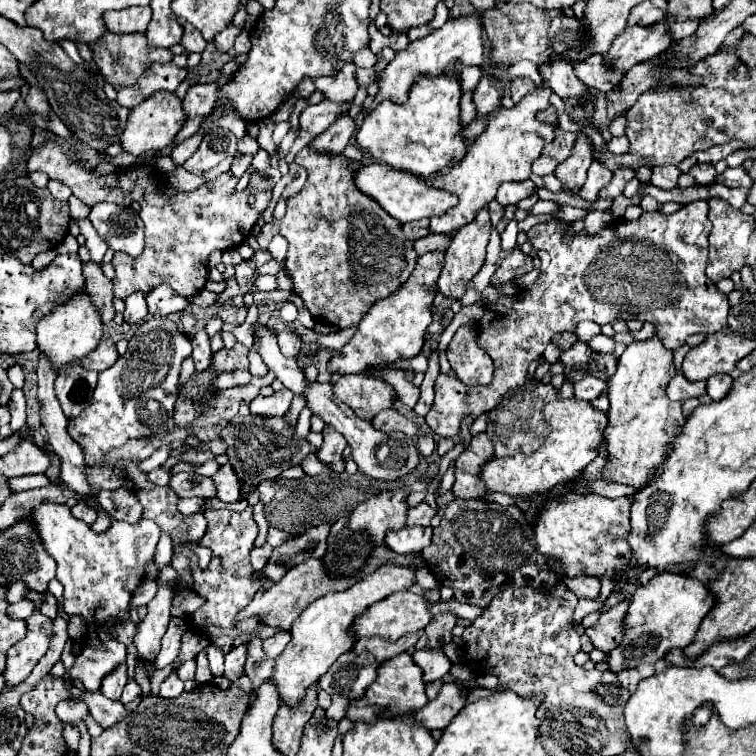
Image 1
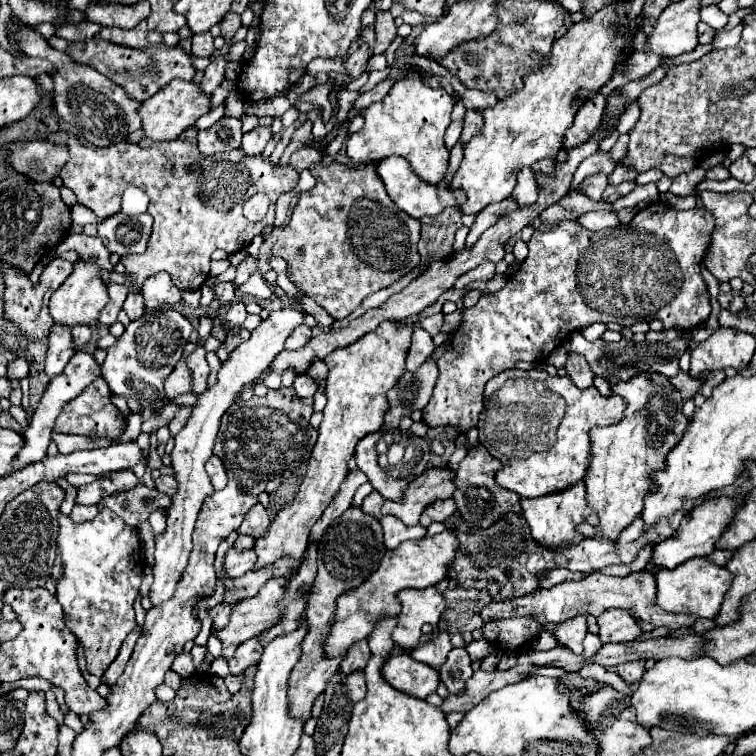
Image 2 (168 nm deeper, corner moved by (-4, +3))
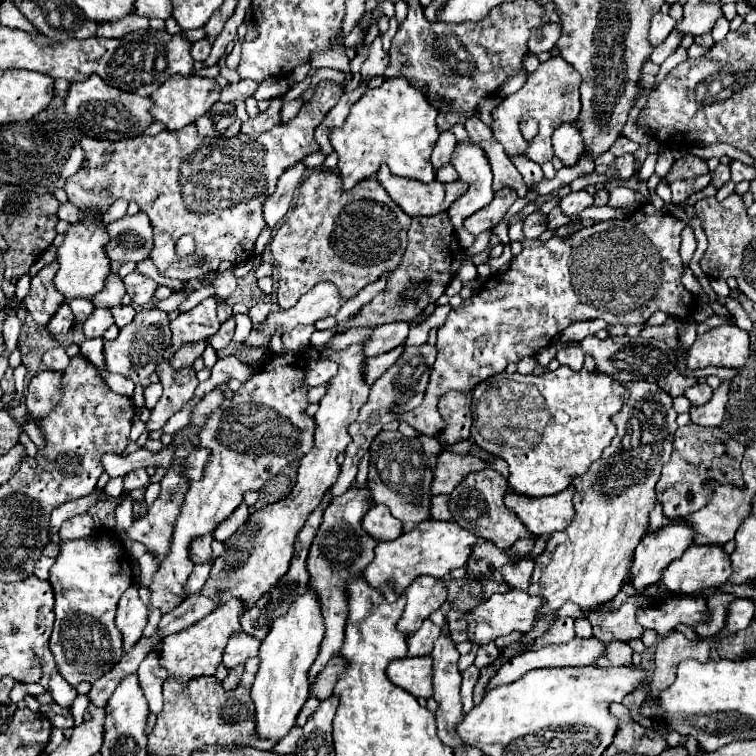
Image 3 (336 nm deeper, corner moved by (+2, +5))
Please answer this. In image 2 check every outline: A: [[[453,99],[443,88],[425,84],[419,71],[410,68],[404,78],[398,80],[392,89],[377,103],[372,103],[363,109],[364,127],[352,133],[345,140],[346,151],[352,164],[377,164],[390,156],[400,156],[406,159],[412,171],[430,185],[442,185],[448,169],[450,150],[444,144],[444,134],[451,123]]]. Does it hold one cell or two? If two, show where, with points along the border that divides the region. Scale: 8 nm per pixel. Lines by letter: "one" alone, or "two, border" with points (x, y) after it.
A: one

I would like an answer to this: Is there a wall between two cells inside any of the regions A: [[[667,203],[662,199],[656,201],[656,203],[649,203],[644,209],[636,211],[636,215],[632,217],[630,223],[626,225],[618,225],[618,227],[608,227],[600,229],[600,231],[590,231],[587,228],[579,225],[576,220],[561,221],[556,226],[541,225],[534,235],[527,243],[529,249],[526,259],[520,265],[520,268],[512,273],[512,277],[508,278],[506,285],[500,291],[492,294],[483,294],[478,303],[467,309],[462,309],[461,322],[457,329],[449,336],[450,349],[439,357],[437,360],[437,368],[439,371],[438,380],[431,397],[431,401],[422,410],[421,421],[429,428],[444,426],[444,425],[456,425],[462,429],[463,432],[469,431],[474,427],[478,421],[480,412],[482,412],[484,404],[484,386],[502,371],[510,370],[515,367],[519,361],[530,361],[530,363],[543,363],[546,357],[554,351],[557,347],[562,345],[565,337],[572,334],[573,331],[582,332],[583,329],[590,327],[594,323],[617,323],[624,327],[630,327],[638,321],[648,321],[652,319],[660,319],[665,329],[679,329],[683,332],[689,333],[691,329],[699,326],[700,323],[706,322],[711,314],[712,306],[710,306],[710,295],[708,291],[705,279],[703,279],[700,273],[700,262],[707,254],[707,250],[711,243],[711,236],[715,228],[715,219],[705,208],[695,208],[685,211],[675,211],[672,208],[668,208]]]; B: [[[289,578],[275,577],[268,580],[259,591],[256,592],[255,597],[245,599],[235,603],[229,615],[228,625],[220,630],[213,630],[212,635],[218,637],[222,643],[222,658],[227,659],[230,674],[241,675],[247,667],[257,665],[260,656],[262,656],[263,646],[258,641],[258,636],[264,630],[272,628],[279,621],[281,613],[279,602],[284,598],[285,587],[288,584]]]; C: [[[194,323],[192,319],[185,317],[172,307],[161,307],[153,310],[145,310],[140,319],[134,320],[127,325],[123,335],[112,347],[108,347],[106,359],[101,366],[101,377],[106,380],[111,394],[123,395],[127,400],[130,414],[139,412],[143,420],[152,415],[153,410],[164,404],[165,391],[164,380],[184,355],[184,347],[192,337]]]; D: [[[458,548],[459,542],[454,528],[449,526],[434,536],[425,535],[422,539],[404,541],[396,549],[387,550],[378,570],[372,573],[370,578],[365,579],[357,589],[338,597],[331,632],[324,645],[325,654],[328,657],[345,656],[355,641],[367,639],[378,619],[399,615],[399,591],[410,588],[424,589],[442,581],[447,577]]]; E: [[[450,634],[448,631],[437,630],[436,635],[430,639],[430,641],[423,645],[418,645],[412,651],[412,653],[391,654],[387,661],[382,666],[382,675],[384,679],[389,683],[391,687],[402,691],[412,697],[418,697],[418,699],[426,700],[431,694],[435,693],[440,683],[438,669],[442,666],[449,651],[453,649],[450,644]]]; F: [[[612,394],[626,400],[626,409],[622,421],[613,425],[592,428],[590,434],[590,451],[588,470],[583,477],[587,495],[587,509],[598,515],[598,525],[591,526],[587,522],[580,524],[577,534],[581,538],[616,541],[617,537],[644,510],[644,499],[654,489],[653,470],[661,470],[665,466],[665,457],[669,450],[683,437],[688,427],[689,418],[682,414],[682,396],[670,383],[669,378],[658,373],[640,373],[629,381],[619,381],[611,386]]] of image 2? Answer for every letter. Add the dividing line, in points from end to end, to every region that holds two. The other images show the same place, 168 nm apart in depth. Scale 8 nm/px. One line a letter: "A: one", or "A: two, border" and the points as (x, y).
A: one
B: two, border (257, 638), (248, 638), (241, 643), (228, 660)
C: one
D: one
E: two, border (409, 656), (429, 664), (436, 670)
F: one

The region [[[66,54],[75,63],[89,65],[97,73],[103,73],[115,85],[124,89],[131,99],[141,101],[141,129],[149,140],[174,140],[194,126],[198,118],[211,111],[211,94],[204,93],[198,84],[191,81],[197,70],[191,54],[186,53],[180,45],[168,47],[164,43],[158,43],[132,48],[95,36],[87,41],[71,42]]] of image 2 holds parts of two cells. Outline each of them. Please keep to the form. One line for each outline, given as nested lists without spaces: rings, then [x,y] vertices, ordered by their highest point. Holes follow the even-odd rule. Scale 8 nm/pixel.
[[[95,36],[87,41],[71,42],[66,54],[75,63],[89,65],[96,69],[97,73],[103,73],[115,85],[124,89],[131,99],[141,102],[153,97],[176,78],[184,81],[192,80],[197,71],[191,54],[186,53],[180,45],[168,47],[164,43],[158,43],[143,48],[132,48],[116,45]]]
[[[178,78],[170,81],[153,97],[141,102],[139,115],[142,120],[142,127],[145,138],[153,141],[170,141],[187,132],[188,128],[194,126],[198,118],[211,111],[211,94],[204,93],[198,84]]]

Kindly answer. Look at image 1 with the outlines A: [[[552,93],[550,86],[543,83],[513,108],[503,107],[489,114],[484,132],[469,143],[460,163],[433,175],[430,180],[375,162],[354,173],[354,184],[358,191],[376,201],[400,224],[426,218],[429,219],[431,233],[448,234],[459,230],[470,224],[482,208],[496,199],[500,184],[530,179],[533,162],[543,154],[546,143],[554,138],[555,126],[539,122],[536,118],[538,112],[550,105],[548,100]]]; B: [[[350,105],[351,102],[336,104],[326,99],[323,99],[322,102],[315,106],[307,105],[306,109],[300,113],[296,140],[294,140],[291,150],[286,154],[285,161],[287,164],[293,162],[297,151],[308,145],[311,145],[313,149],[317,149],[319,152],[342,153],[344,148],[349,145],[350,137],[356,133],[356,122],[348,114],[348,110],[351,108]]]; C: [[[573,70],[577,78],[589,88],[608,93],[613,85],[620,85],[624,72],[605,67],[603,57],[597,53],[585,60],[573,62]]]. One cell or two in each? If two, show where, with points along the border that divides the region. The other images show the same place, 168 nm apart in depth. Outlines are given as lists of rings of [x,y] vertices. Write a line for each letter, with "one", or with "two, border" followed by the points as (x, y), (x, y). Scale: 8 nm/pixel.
A: two, border (428, 180), (431, 185), (445, 189), (457, 197), (457, 201), (446, 211), (429, 219)
B: two, border (347, 111), (342, 111), (311, 144)
C: one

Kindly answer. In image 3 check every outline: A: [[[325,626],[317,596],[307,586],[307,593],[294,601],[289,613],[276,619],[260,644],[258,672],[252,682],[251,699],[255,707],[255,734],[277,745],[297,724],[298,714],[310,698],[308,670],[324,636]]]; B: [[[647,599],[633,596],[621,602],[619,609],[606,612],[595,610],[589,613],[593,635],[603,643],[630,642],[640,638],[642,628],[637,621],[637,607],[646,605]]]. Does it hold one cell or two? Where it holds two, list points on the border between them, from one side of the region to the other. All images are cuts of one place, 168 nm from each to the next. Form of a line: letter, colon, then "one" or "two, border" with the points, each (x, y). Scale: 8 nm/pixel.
A: one
B: one

